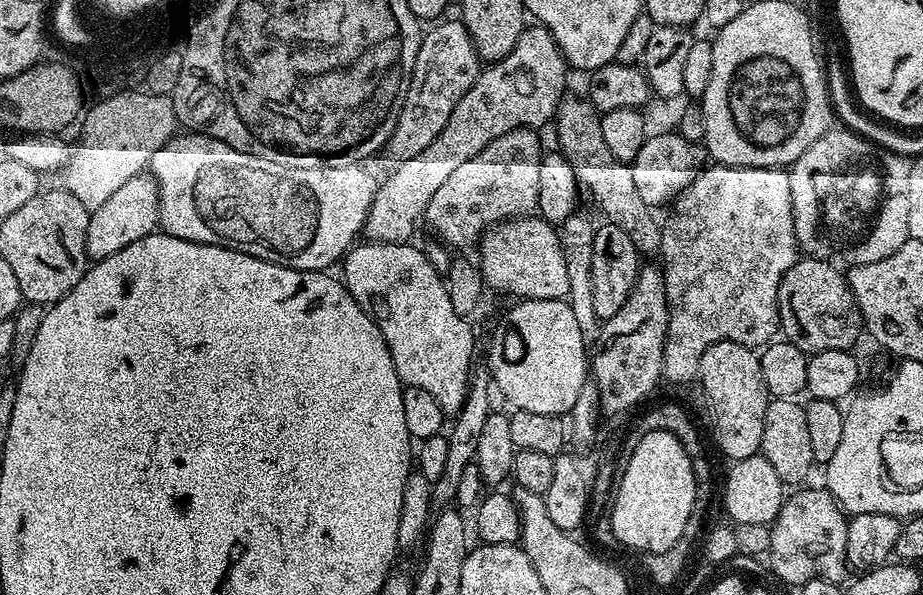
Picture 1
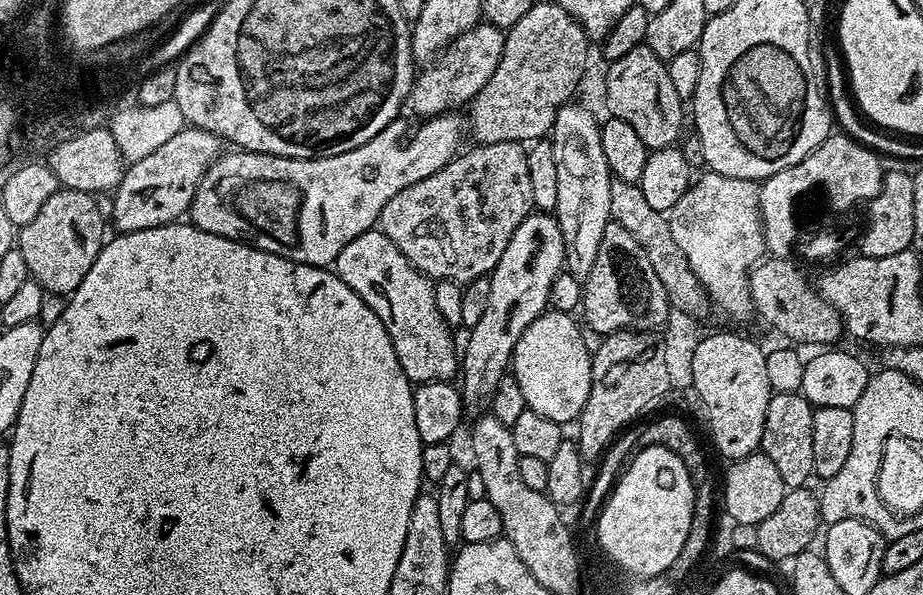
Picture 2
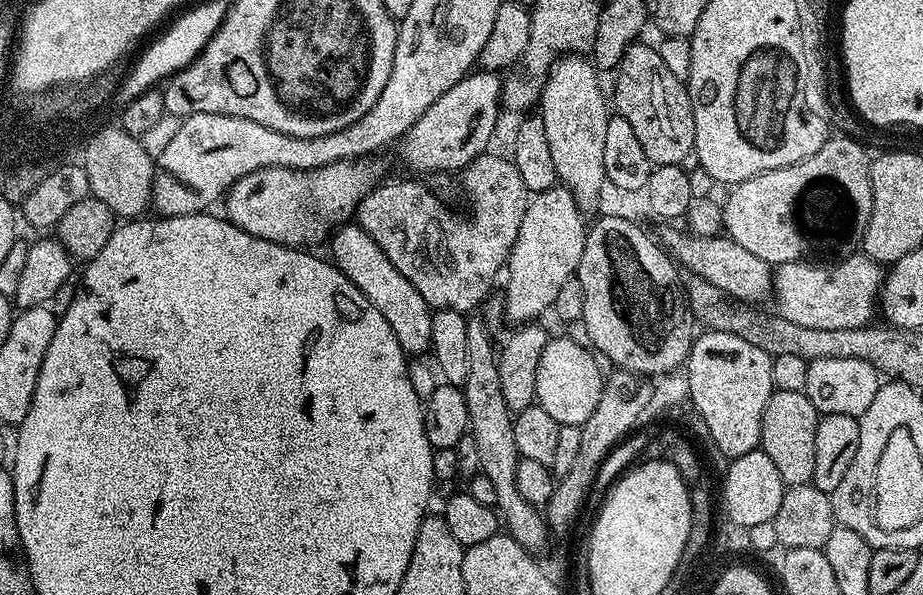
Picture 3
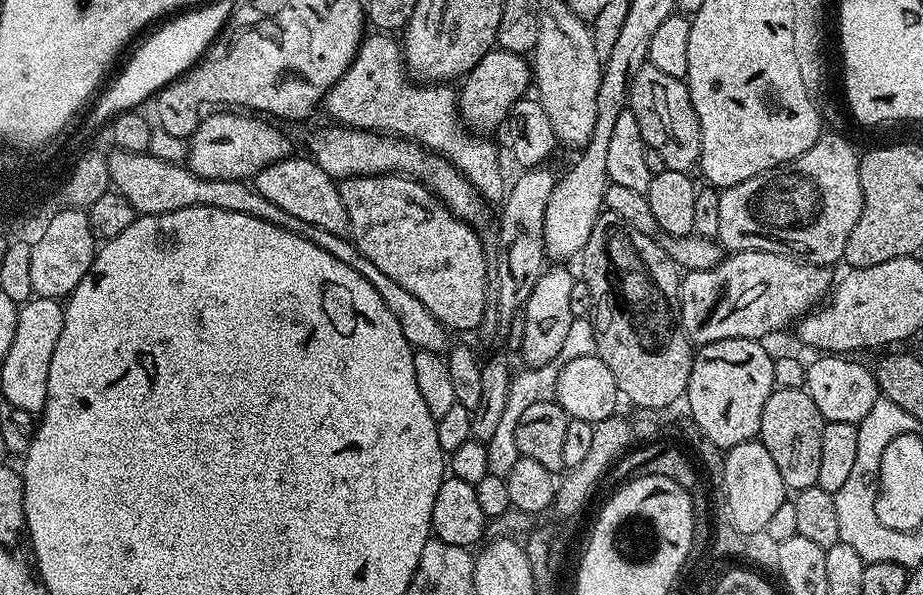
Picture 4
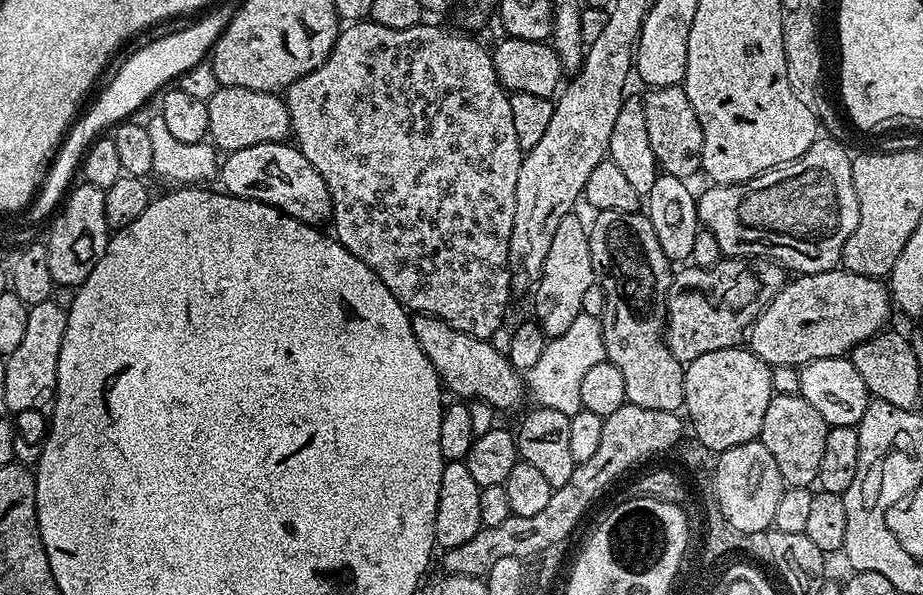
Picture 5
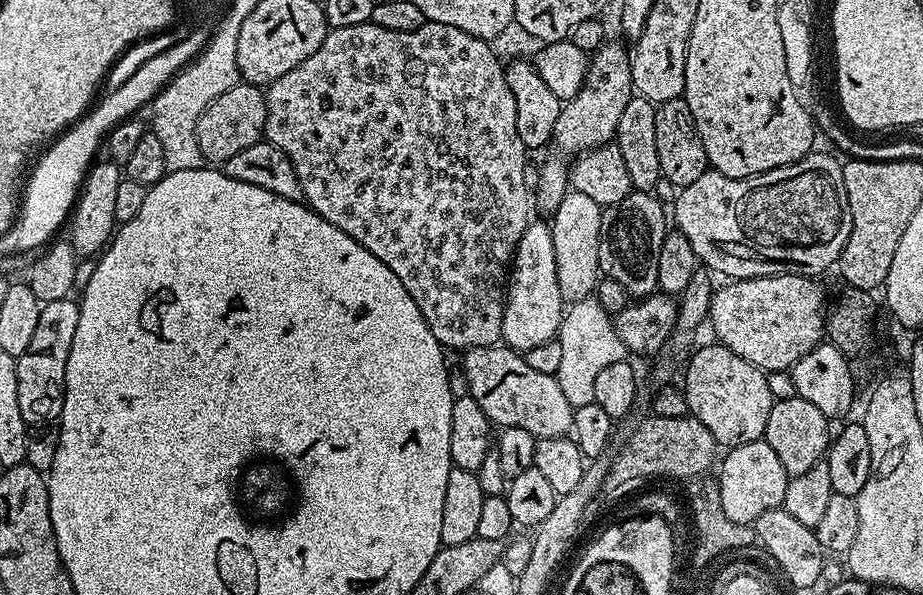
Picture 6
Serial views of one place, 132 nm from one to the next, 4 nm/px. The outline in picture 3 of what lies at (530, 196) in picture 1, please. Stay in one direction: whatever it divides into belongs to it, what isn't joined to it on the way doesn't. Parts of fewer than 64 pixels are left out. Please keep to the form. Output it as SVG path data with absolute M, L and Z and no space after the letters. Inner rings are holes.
M485 154L474 158L462 169L462 176L464 192L472 207L469 220L451 212L426 185L416 180L381 183L365 194L354 216L360 228L378 242L382 254L410 278L410 286L426 298L429 308L449 308L468 314L481 307L492 288L492 279L499 272L501 275L507 265L530 194L526 182L522 182L522 174L505 157L503 160Z

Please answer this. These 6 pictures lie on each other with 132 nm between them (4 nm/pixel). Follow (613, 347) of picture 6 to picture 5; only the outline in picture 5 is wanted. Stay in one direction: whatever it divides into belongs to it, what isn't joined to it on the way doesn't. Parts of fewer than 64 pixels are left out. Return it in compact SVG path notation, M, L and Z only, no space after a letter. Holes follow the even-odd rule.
M581 313L578 318L574 320L573 325L566 330L566 333L547 341L542 355L540 355L540 359L538 359L535 366L525 371L524 377L527 393L531 399L533 397L536 400L534 402L539 407L555 409L567 416L573 416L582 409L581 388L583 378L585 378L587 371L590 370L591 367L603 363L605 358L604 330L601 319L594 315Z

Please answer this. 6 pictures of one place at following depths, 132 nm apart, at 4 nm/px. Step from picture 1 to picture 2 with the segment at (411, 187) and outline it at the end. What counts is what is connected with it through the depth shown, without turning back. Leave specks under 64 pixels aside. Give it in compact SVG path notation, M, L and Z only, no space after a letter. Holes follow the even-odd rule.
M540 2L533 3L532 8L530 10L526 10L526 14L522 14L522 18L518 18L518 22L514 27L507 29L506 35L504 37L504 49L502 50L502 58L498 62L498 70L494 70L494 74L490 74L490 82L486 82L486 86L482 86L482 90L478 90L478 94L472 100L470 107L467 109L468 116L466 115L466 124L470 129L470 136L472 132L473 141L476 144L493 144L494 142L506 142L507 140L515 140L517 142L535 142L541 138L547 137L552 130L552 123L554 122L554 118L556 117L556 112L562 107L563 104L569 103L573 99L572 96L576 92L576 87L580 84L580 79L584 76L584 71L588 68L588 44L590 44L590 38L584 33L584 27L579 24L574 17L572 17L569 12L564 10L562 6L558 6L555 2L548 2L548 4L540 4Z

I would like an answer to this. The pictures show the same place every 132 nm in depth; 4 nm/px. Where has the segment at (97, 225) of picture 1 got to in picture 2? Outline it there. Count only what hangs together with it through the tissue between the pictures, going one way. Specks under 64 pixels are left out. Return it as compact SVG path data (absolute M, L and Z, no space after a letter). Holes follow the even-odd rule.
M185 126L181 132L174 134L174 138L170 138L170 142L165 142L163 146L158 146L158 150L154 150L154 154L146 154L146 158L131 161L120 180L120 185L115 188L114 195L111 197L113 200L110 220L111 223L112 220L116 223L115 231L117 233L137 232L138 230L157 228L163 224L177 223L183 217L180 215L183 212L185 215L191 209L192 199L206 174L208 165L219 158L220 155L222 155L220 137L201 128Z

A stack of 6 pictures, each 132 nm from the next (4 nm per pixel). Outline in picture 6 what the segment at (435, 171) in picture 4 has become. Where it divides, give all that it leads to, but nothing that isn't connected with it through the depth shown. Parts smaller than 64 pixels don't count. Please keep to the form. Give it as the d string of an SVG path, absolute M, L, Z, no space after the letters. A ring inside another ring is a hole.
M236 84L226 94L218 94L210 106L198 118L196 137L198 150L202 150L205 161L212 166L223 166L234 154L246 150L246 146L261 143L266 126L265 93L257 85Z

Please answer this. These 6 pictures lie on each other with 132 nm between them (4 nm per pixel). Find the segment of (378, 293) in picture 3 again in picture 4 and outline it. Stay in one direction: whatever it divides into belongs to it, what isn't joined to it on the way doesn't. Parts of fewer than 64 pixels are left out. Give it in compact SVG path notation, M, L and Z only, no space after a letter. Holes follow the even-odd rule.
M299 154L286 156L283 160L262 169L254 177L254 186L258 190L258 194L262 194L262 198L270 198L270 202L274 202L274 206L282 206L282 210L294 214L294 218L302 218L302 222L310 222L314 226L322 226L322 230L330 230L330 234L349 235L348 215L338 191L337 181L328 176L326 170L322 170L322 166L318 166L315 160L311 158L303 160Z

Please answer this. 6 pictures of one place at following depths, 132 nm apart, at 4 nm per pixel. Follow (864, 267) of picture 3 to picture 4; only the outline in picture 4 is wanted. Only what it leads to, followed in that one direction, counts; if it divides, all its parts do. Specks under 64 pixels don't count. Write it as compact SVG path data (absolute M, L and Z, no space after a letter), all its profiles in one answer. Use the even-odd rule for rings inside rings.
M734 252L725 255L720 263L706 270L689 272L680 281L680 322L684 325L685 332L688 333L689 341L693 345L709 344L710 342L722 342L723 340L759 340L763 341L764 336L771 332L776 332L779 328L784 328L788 323L801 316L807 316L813 308L817 307L829 295L834 284L834 276L831 276L829 269L823 264L809 264L802 260L797 260L794 256L779 256L773 252Z

